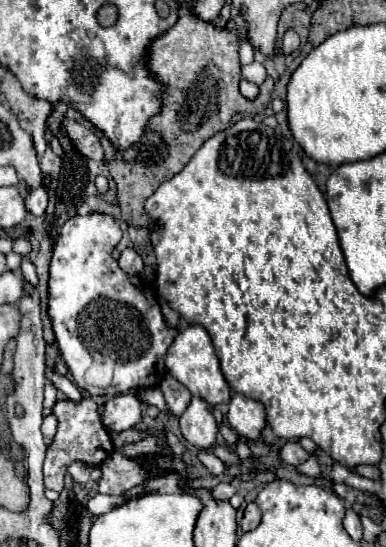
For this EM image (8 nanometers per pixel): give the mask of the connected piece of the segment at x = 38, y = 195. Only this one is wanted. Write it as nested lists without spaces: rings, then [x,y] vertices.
[[[42,186],[32,190],[26,196],[26,210],[32,212],[34,216],[42,216],[44,210],[46,210],[46,204],[48,204],[48,196],[46,196],[46,190]]]

